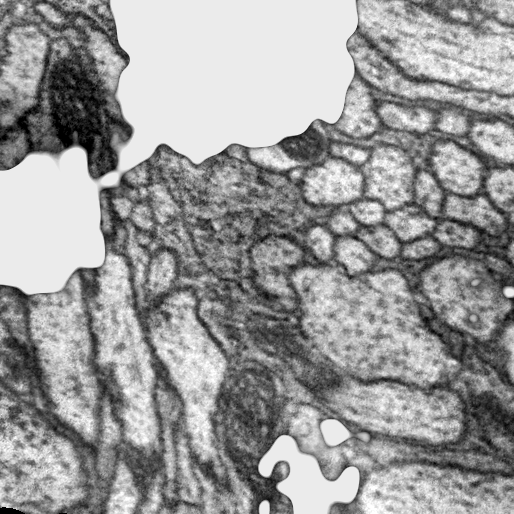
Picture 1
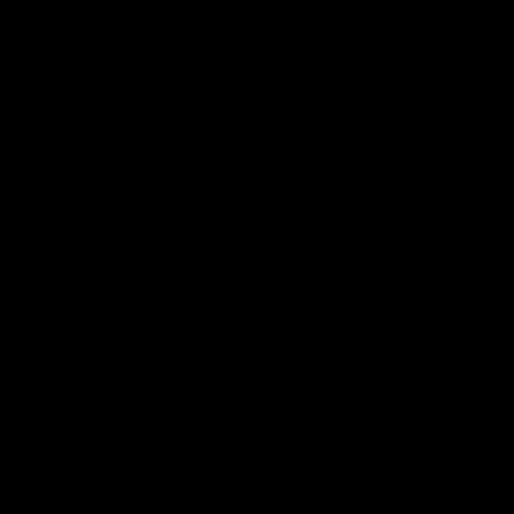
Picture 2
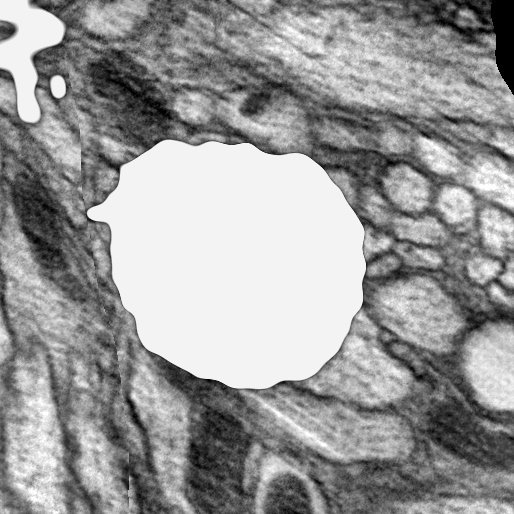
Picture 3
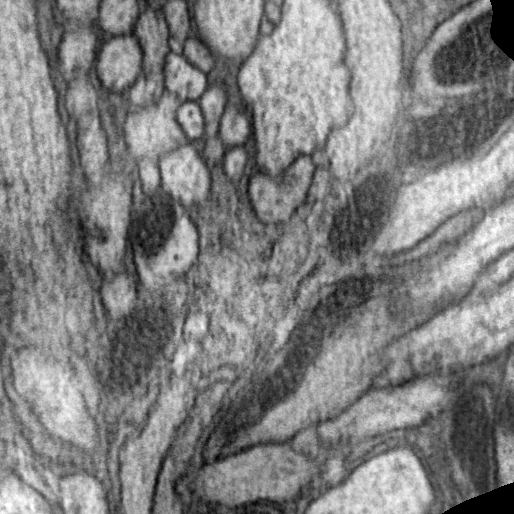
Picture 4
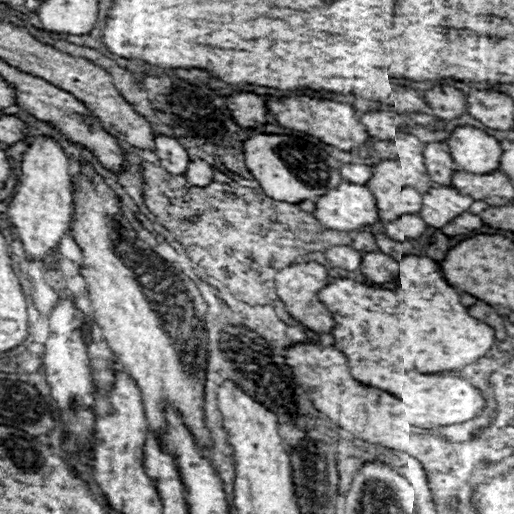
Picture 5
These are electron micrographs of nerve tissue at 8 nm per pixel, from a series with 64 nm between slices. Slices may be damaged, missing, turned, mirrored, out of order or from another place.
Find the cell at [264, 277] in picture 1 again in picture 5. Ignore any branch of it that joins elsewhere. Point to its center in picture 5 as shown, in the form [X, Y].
[298, 286]

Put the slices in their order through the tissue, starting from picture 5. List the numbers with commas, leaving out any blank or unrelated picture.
5, 4, 3, 1

